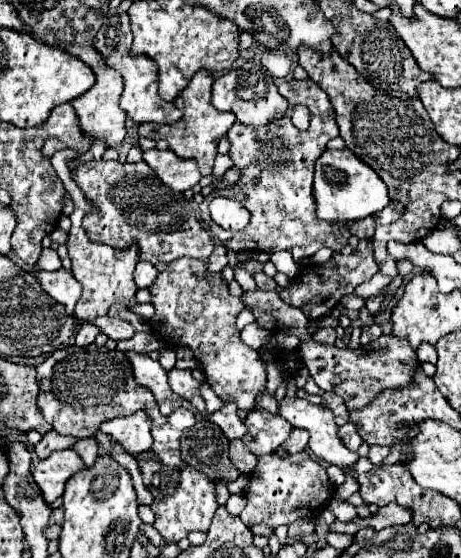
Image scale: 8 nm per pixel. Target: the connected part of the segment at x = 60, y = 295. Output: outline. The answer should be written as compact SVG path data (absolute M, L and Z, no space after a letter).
M63 268L55 272L39 272L37 280L53 300L65 306L67 314L73 314L73 308L81 296L81 288L71 272Z

